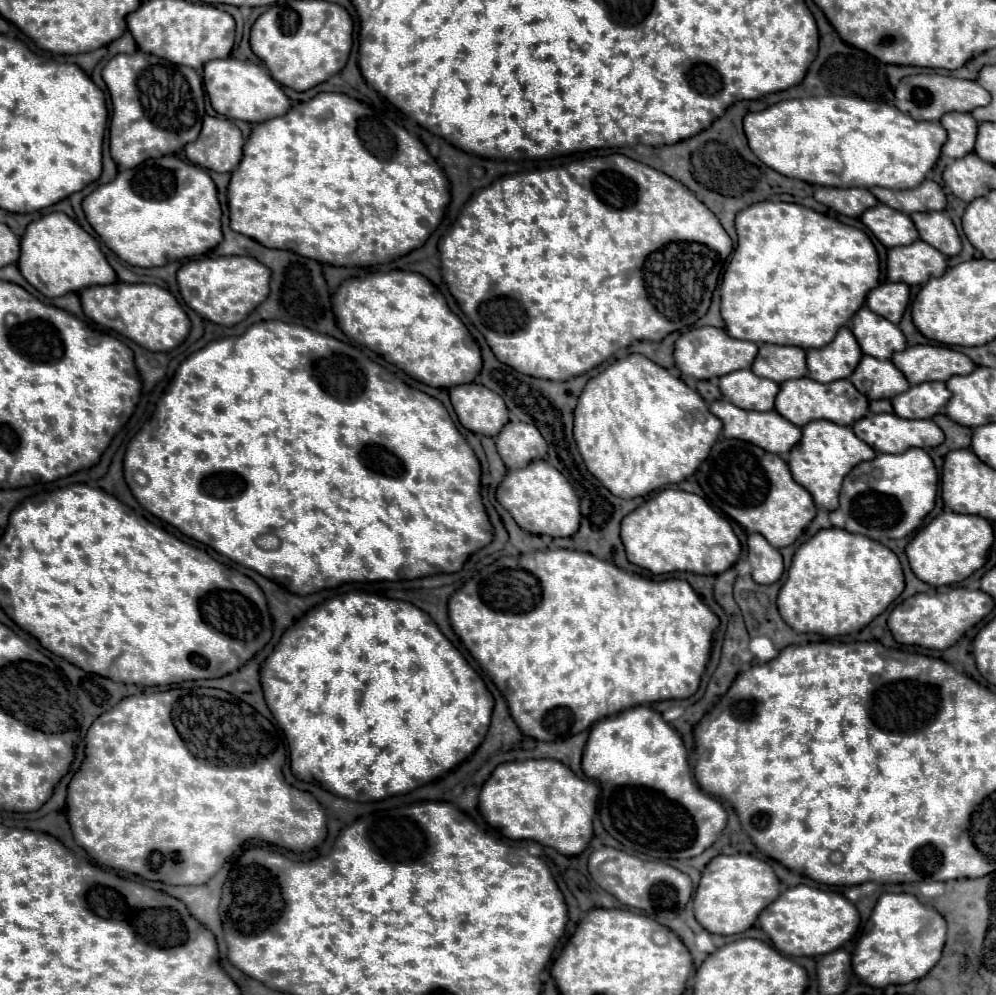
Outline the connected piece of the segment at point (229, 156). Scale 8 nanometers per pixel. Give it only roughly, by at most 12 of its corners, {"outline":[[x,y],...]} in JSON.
{"outline":[[205,116],[185,156],[213,172],[233,172],[243,134],[231,120]]}

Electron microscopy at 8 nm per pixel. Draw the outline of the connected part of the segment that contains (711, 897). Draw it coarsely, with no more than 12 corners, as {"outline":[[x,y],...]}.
{"outline":[[713,858],[697,886],[697,922],[739,934],[779,894],[767,862]]}

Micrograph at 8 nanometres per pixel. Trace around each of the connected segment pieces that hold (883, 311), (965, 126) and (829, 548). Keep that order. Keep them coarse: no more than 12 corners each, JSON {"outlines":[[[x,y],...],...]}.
{"outlines":[[[883,282],[867,294],[867,308],[899,324],[909,286]],[[949,112],[943,154],[963,158],[973,152],[977,122],[971,114]],[[827,528],[777,596],[795,632],[865,628],[903,588],[899,558]]]}

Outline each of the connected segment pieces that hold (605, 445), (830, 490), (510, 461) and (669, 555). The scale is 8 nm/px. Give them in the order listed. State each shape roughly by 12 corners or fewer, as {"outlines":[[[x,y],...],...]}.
{"outlines":[[[643,354],[573,412],[587,470],[619,498],[683,482],[721,420]],[[805,424],[789,468],[813,502],[839,508],[845,474],[875,458],[849,426]],[[511,420],[495,436],[509,470],[547,456],[533,424]],[[665,488],[621,520],[627,560],[721,574],[741,552],[722,514]]]}

